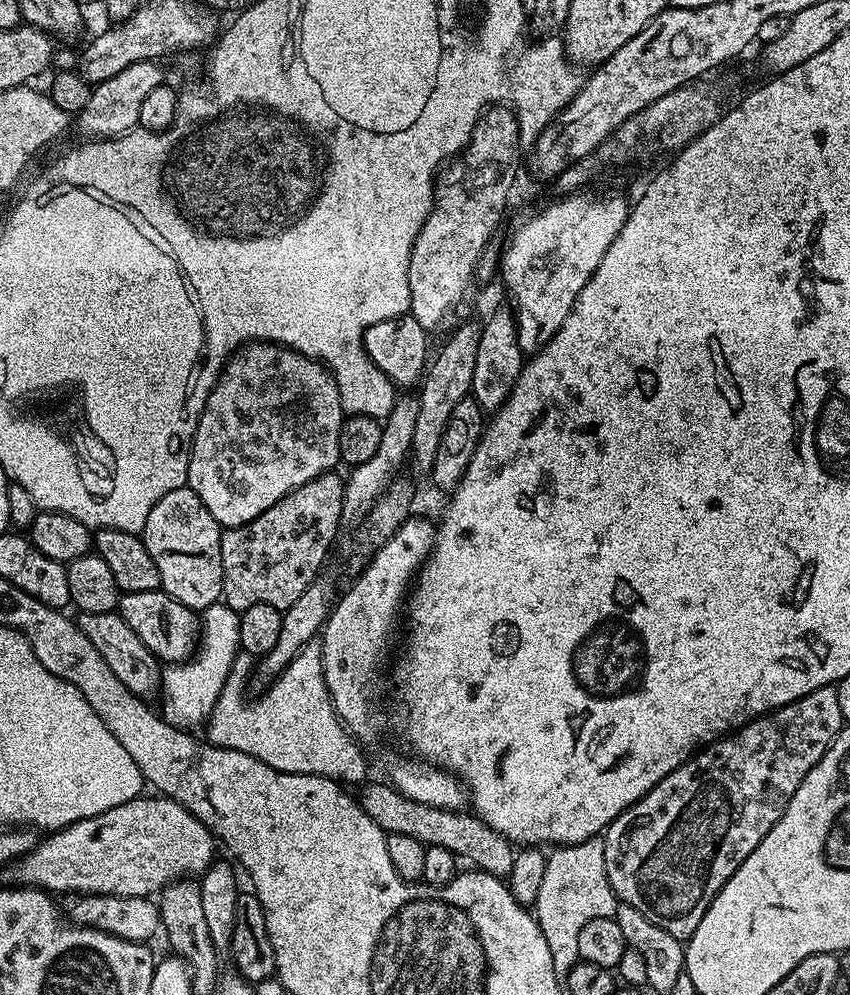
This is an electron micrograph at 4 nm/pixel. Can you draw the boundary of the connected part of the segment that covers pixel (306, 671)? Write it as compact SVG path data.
M319 639L311 640L306 646L302 646L294 662L290 662L290 666L286 666L286 670L269 683L272 685L257 700L244 704L244 683L251 672L254 672L254 657L249 652L237 652L234 666L226 678L226 686L222 686L222 694L218 694L218 702L214 702L214 710L206 721L207 743L215 748L229 748L242 754L250 754L250 758L258 758L258 762L266 762L266 766L279 772L325 776L341 786L360 786L369 779L368 764L360 753L361 745L340 721L340 715L334 710L332 699L326 690Z

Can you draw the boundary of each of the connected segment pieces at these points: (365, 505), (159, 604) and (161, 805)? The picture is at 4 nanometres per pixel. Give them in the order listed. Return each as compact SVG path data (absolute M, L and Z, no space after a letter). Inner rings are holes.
M401 393L395 402L394 410L383 421L383 432L380 446L376 454L364 463L355 465L347 475L344 485L344 519L345 523L367 517L369 510L383 496L385 490L397 479L402 464L411 453L415 420L418 419L418 394Z
M162 590L125 592L120 597L118 611L126 626L130 626L130 630L134 630L134 634L138 634L138 638L142 638L144 645L156 655L156 659L165 665L178 664L189 659L198 647L201 617L193 609L182 606L182 602L178 602L174 597L167 596Z
M141 794L94 818L53 831L20 860L3 869L3 883L43 888L49 894L72 892L94 896L146 896L174 880L199 878L217 859L218 841L190 810L159 794Z

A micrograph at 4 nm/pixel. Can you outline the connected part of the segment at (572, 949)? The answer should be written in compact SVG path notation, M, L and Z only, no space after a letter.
M593 838L577 844L556 846L547 853L546 874L538 886L534 915L550 949L557 977L567 977L568 971L581 959L578 954L578 933L594 918L613 918L618 901L606 878L606 850L603 839Z

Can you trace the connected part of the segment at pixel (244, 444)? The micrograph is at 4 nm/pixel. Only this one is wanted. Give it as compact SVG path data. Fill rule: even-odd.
M245 344L229 356L204 404L188 455L187 487L202 498L202 506L210 510L221 529L240 528L270 510L286 494L298 490L298 486L306 486L306 482L333 471L341 463L339 432L345 419L338 386L320 361L283 344Z

